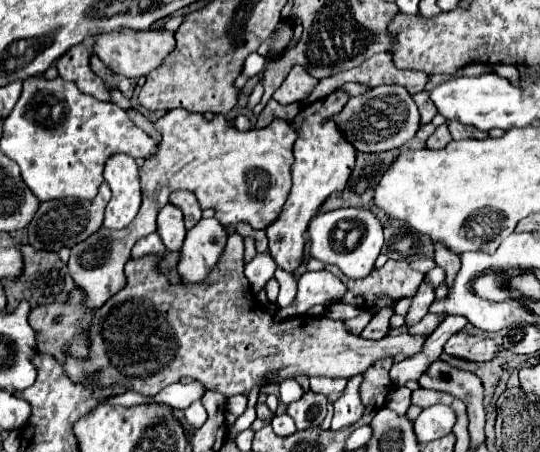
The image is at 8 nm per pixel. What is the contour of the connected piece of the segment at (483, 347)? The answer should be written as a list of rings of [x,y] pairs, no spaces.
[[[459,331],[459,333],[451,335],[449,341],[445,343],[445,353],[463,357],[469,361],[489,361],[495,357],[497,345],[493,339],[471,337],[471,335],[465,335],[463,331]]]

